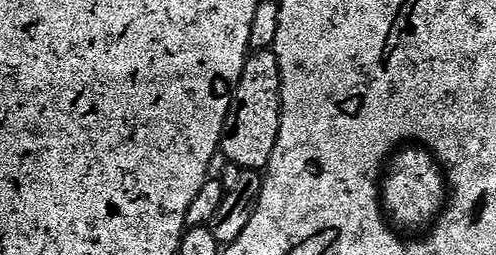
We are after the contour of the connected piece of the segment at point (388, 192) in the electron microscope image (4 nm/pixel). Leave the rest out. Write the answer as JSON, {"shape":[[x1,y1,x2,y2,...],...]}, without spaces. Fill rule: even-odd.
{"shape":[[418,145,396,150,381,179,381,202,392,228,403,233,419,233,430,228,445,206,445,176,435,156]]}

